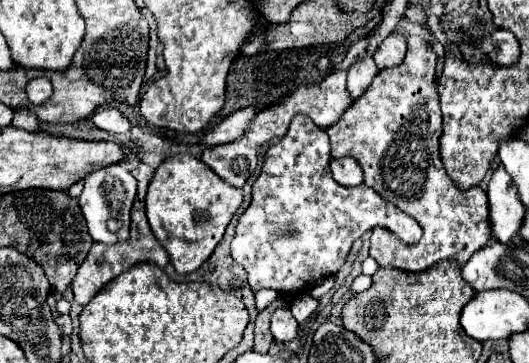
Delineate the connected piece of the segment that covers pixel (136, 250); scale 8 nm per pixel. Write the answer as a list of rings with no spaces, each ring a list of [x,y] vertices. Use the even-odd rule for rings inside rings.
[[[140,163],[132,175],[138,179],[138,193],[136,193],[136,199],[134,199],[134,205],[132,205],[132,223],[130,223],[130,235],[126,241],[120,241],[116,245],[102,245],[102,243],[94,243],[90,253],[88,253],[88,261],[84,261],[78,269],[78,275],[74,277],[72,281],[72,291],[74,291],[74,301],[78,305],[86,305],[106,283],[110,283],[116,275],[120,275],[122,271],[138,265],[138,263],[156,263],[158,267],[166,267],[168,265],[168,253],[164,251],[164,247],[156,241],[156,237],[152,235],[150,231],[150,225],[148,225],[148,219],[146,219],[146,213],[144,213],[144,197],[146,197],[146,187],[152,179],[152,173],[154,169],[150,165],[144,165]]]

